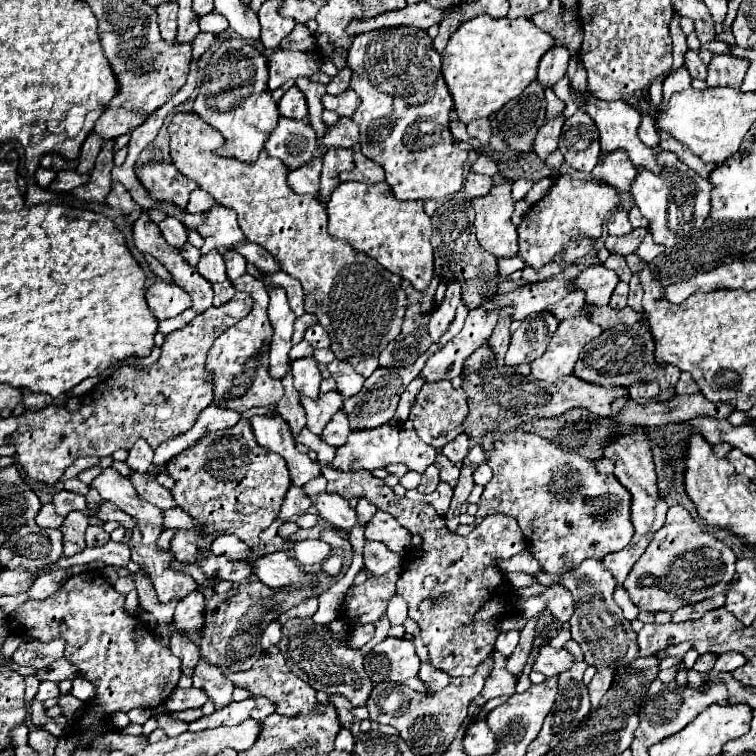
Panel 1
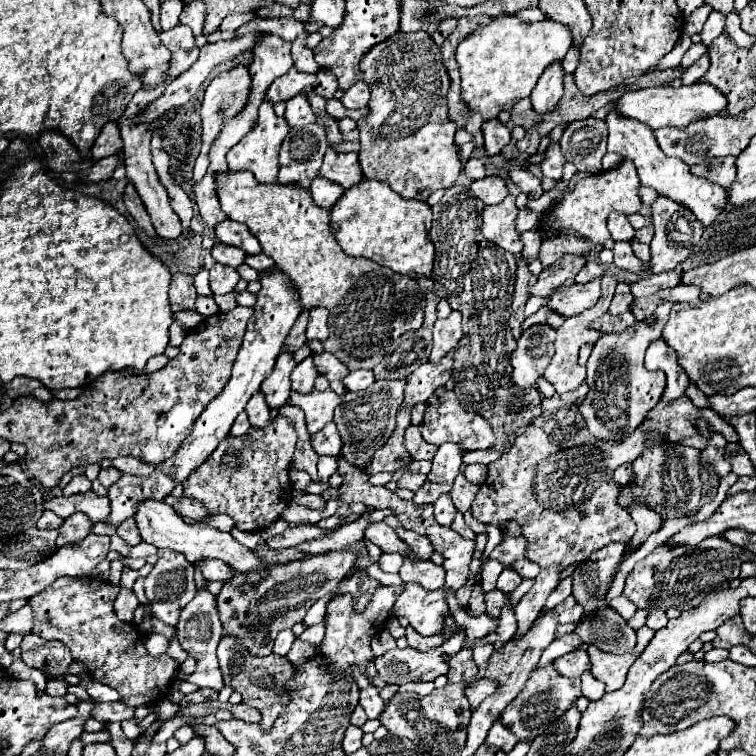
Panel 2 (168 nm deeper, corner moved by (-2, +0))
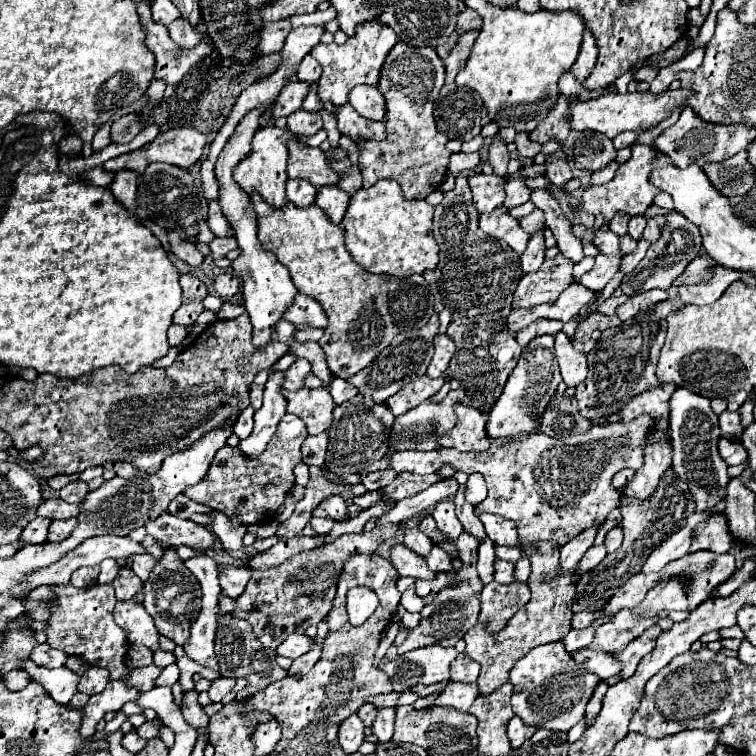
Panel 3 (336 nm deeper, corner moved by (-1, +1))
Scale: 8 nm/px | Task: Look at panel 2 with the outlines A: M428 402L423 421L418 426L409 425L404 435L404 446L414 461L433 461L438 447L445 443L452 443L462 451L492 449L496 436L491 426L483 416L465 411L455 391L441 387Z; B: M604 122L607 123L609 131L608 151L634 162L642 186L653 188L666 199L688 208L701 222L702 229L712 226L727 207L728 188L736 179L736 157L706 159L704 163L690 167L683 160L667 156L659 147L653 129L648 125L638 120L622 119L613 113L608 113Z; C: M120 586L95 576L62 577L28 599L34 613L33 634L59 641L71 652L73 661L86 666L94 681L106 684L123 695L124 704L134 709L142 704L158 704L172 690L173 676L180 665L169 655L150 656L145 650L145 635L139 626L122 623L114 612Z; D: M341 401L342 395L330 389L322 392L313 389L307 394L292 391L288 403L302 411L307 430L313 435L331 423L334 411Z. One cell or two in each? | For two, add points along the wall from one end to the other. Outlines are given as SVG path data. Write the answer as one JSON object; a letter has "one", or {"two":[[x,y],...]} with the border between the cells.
{"A":{"two":[[418,426],[423,438],[428,443],[438,446]]},"B":{"two":[[690,167],[690,170],[696,175],[705,177],[727,189]]},"C":"one","D":"one"}

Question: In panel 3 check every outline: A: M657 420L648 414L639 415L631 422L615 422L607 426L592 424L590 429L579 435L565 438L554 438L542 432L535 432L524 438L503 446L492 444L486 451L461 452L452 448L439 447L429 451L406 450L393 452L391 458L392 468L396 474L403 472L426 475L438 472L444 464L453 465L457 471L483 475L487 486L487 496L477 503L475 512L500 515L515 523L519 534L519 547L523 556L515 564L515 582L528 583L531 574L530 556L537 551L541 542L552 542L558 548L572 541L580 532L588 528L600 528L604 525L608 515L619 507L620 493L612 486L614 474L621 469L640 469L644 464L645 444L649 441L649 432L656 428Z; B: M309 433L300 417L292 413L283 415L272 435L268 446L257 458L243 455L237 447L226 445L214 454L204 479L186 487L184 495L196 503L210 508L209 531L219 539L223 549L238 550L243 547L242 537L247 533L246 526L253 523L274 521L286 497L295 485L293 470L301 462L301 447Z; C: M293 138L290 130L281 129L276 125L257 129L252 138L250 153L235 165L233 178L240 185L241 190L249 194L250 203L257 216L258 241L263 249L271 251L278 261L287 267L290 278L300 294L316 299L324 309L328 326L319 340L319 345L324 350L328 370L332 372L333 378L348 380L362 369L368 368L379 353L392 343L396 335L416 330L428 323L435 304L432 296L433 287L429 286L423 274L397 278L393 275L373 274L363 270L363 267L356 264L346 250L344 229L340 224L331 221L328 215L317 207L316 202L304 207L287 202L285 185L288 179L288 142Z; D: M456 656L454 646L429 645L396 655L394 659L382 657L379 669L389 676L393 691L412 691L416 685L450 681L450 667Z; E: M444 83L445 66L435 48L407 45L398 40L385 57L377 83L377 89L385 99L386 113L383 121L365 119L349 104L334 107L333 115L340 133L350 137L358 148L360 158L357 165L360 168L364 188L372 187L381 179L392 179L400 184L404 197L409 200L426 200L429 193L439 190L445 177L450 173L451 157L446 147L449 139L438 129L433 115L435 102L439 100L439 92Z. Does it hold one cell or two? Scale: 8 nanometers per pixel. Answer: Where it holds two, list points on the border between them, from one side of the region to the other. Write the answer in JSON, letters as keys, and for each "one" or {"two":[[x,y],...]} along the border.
{"A":"one","B":{"two":[[210,509],[220,510],[229,518],[236,522],[241,522],[245,526]]},"C":{"two":[[249,194],[255,190],[271,206],[281,207],[287,202]]},"D":"one","E":{"two":[[383,121],[385,127],[384,136],[380,139],[358,139],[355,142]]}}

